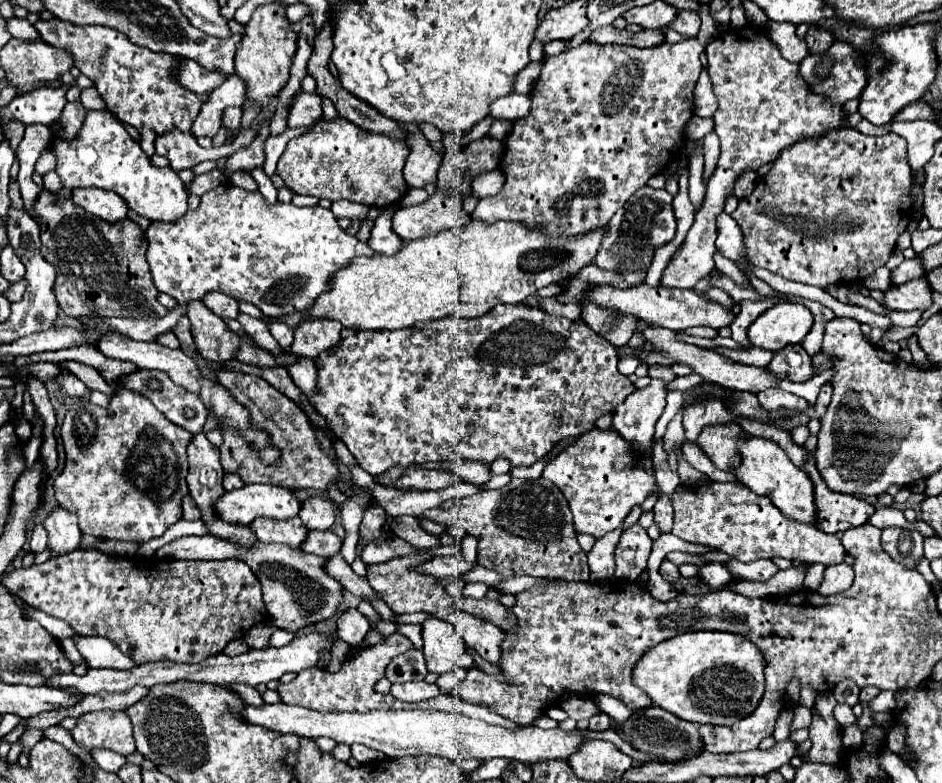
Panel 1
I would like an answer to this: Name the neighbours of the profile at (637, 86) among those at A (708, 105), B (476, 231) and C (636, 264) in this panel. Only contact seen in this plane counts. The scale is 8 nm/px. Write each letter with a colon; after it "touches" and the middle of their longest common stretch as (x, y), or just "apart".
A: touches (694, 89)
B: touches (536, 228)
C: touches (624, 203)

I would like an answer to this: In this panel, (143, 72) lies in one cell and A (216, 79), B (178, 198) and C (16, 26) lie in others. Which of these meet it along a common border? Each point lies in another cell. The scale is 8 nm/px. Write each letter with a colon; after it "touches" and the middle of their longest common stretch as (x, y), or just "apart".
A: touches (182, 83)
B: touches (114, 116)
C: touches (37, 31)

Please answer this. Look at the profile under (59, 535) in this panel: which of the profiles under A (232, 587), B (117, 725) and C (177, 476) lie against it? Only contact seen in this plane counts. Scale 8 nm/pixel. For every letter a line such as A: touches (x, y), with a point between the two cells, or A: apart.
A: touches (66, 553)
B: apart
C: touches (75, 515)

